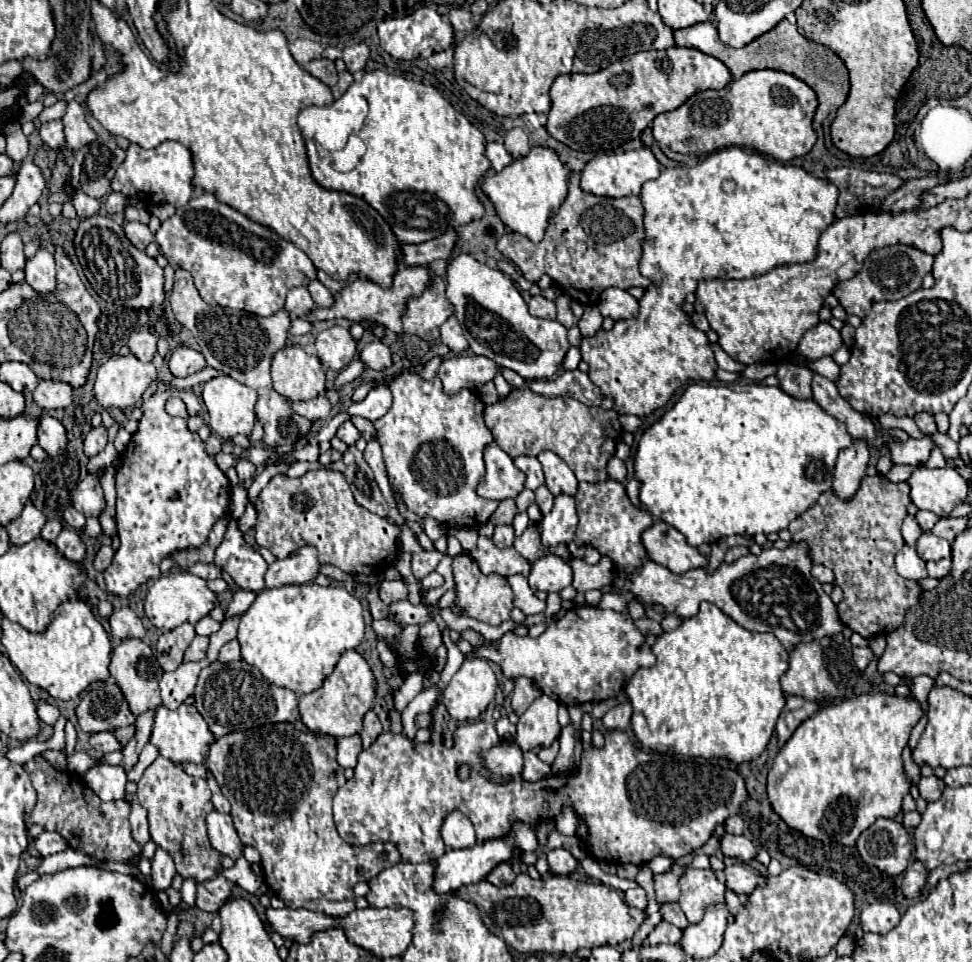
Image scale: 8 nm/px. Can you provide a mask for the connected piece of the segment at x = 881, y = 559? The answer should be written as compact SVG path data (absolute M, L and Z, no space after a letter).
M884 475L864 477L858 493L852 501L838 501L832 491L820 495L818 503L810 507L806 513L796 517L788 531L792 533L792 541L808 541L810 555L814 563L822 563L830 567L836 575L836 585L844 591L844 599L838 603L838 613L844 625L852 631L860 633L864 639L874 635L886 635L902 627L904 615L910 607L914 607L920 597L922 589L918 581L908 581L896 573L894 557L904 547L904 539L900 535L902 521L906 517L906 507L910 505L910 487L908 483L890 483Z

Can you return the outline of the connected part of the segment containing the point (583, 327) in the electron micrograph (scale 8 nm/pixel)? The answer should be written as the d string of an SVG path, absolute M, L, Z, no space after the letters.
M594 305L592 307L586 307L584 309L584 315L578 321L578 329L582 331L582 335L584 337L594 335L594 333L600 331L600 327L602 327L602 315L600 315L598 307L594 307Z

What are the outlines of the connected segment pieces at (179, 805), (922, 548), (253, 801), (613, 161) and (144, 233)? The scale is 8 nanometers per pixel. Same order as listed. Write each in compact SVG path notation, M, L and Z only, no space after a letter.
M158 755L156 761L146 767L142 779L138 781L136 797L138 803L148 811L152 841L172 855L176 871L182 875L182 879L194 879L196 883L200 883L218 877L218 873L222 871L222 855L210 845L206 833L206 815L214 811L214 805L212 793L204 779L186 775L180 767L172 765L172 761Z
M924 533L916 541L916 553L924 561L938 561L944 557L950 557L952 549L950 549L950 543L946 539L940 539L932 533Z
M292 723L264 725L248 731L228 733L216 739L210 747L208 769L232 805L230 815L242 843L252 845L260 851L266 883L280 899L284 899L286 907L302 907L324 913L328 917L346 917L356 909L354 885L360 881L370 881L376 873L396 865L400 861L400 853L392 843L368 843L354 847L338 837L332 819L332 799L338 787L346 783L346 779L344 769L336 761L336 739L318 735L318 747L308 749L308 737L304 737L304 733L308 731L302 731Z
M648 147L624 151L624 153L612 153L612 155L600 155L588 161L588 165L582 171L580 187L586 193L600 195L600 197L632 197L638 195L642 185L650 179L656 179L660 175L660 163L656 161L654 153Z
M124 221L122 227L124 227L124 233L126 233L128 241L130 241L136 249L140 249L140 251L144 251L144 249L148 247L148 243L154 239L154 235L150 233L148 225L144 225L144 223Z

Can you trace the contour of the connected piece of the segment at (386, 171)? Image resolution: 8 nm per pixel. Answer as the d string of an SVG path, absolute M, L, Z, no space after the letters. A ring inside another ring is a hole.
M370 71L370 73L366 73L364 77L362 77L362 81L354 81L350 87L348 87L348 91L338 99L338 101L334 101L330 107L306 107L306 109L302 109L300 111L300 115L298 115L298 127L300 127L300 131L302 131L302 137L304 137L304 143L306 143L306 151L308 151L308 161L310 161L310 171L312 171L312 177L322 185L322 187L326 187L326 189L334 189L334 191L344 191L344 193L350 193L350 195L356 195L356 197L360 197L360 199L364 199L368 205L372 205L386 221L388 221L388 225L392 225L392 231L396 233L396 237L402 241L402 243L414 243L414 245L418 245L418 243L424 243L424 241L430 241L430 239L436 239L438 235L444 235L446 231L450 231L450 227L452 229L458 229L458 227L462 227L462 225L466 225L466 223L470 223L470 221L474 221L474 219L480 219L482 215L484 215L484 205L480 203L480 199L476 197L476 185L478 185L478 181L480 181L480 177L486 173L486 171L490 171L490 161L486 159L486 155L484 155L484 151L486 151L486 141L484 141L484 135L462 115L462 113L458 113L452 105L450 105L450 101L446 101L432 85L424 85L424 83L416 83L416 81L410 81L410 79L404 79L404 77L398 77L398 75L390 75L390 73L386 73L386 71ZM346 139L348 139L348 145L346 145L346 149L342 149L342 151L334 151L334 153L328 153L328 151L324 151L322 147L344 147L342 143L346 143ZM318 143L322 143L322 147L316 151L316 145Z

